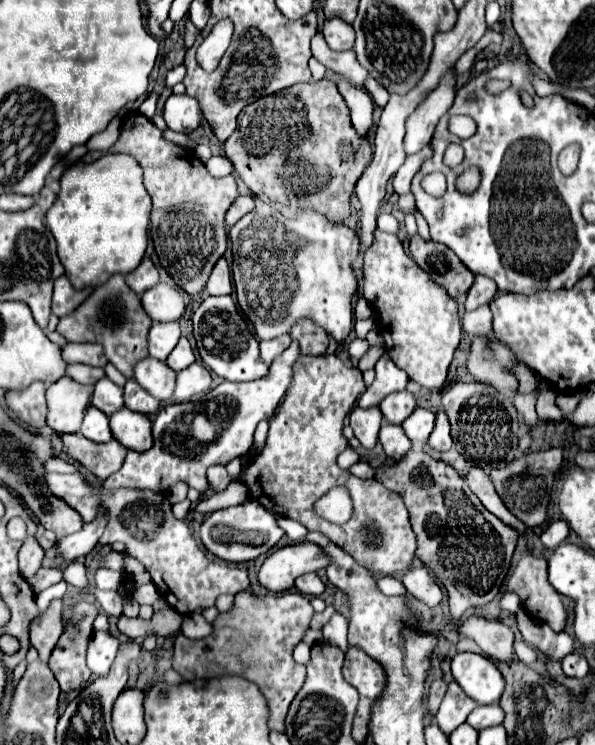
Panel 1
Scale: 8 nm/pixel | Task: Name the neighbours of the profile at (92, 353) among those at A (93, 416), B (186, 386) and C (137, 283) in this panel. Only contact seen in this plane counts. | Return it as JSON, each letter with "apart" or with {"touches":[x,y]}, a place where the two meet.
{"A":"apart","B":"apart","C":"apart"}

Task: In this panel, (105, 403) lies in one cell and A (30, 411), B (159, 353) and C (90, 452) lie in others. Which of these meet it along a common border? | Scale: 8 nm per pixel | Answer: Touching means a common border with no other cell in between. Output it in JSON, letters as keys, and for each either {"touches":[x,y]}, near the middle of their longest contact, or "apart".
{"A":"apart","B":"apart","C":"apart"}

